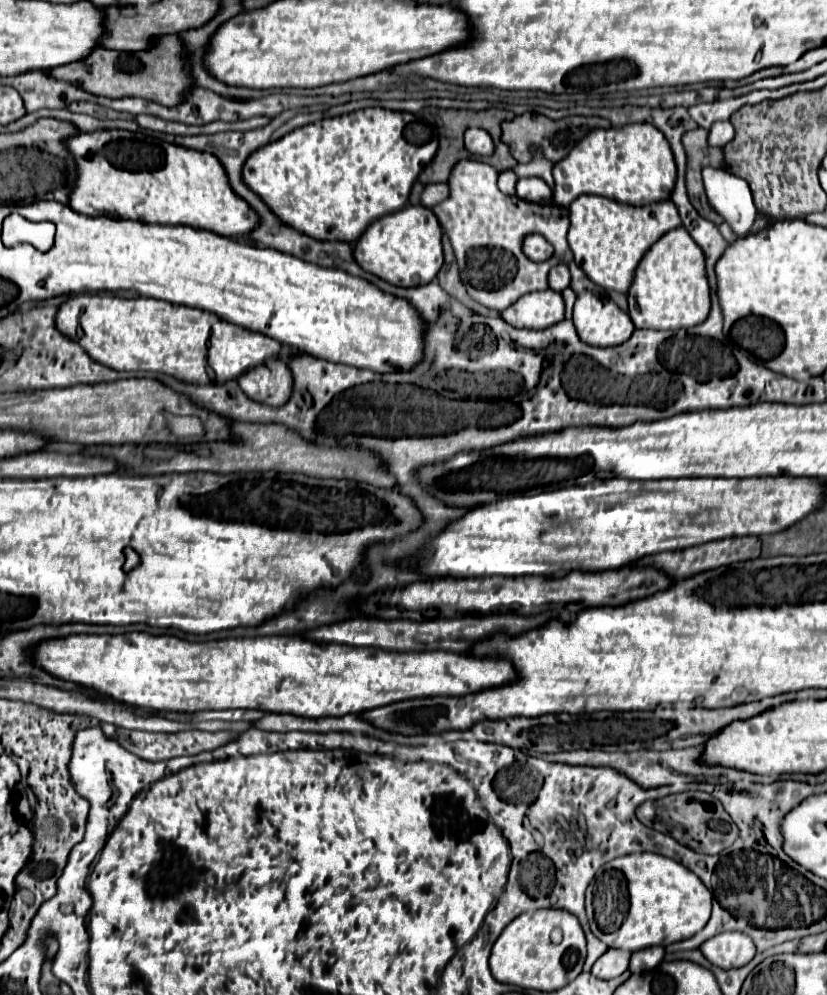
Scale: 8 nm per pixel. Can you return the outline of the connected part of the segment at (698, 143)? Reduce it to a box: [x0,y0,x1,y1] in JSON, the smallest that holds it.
[682,127,722,225]

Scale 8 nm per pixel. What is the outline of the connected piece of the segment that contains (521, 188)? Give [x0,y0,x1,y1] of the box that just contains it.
[516,177,552,203]

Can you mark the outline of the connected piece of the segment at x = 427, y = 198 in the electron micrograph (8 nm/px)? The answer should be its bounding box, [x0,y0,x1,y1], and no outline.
[420,183,448,207]

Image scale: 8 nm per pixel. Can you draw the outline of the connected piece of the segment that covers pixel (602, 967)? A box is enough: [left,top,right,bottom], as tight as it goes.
[592,949,632,979]

